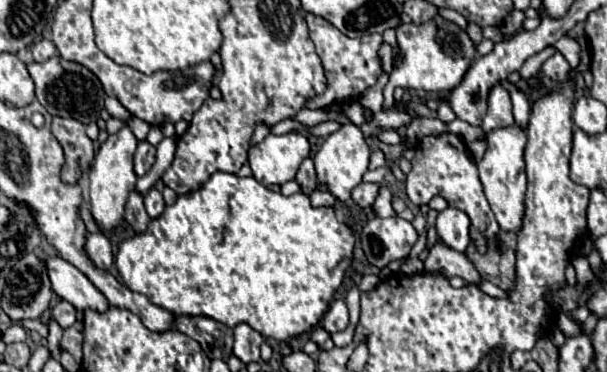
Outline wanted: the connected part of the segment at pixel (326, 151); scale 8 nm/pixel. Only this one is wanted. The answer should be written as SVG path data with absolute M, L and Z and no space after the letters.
M343 123L335 133L331 133L325 139L321 149L313 157L319 183L325 183L329 187L329 193L335 195L337 199L347 201L351 197L353 187L357 187L361 183L361 177L369 167L369 155L371 155L371 151L369 151L363 131L355 123Z

